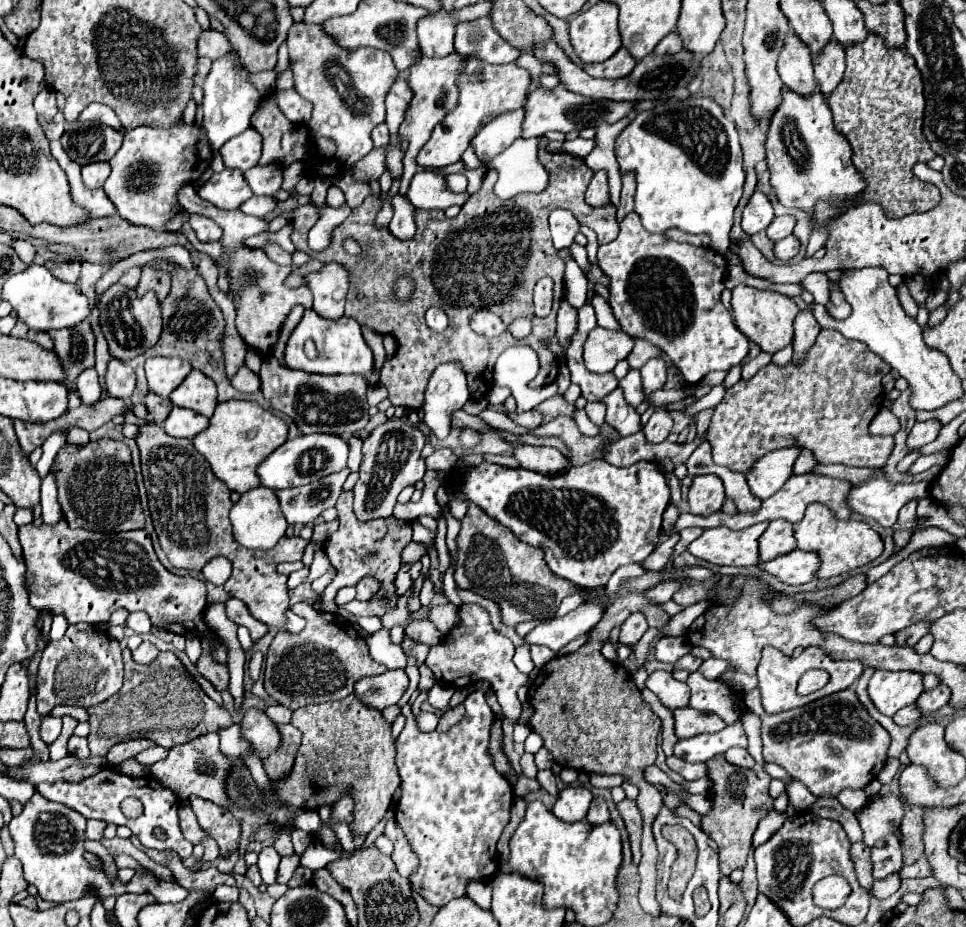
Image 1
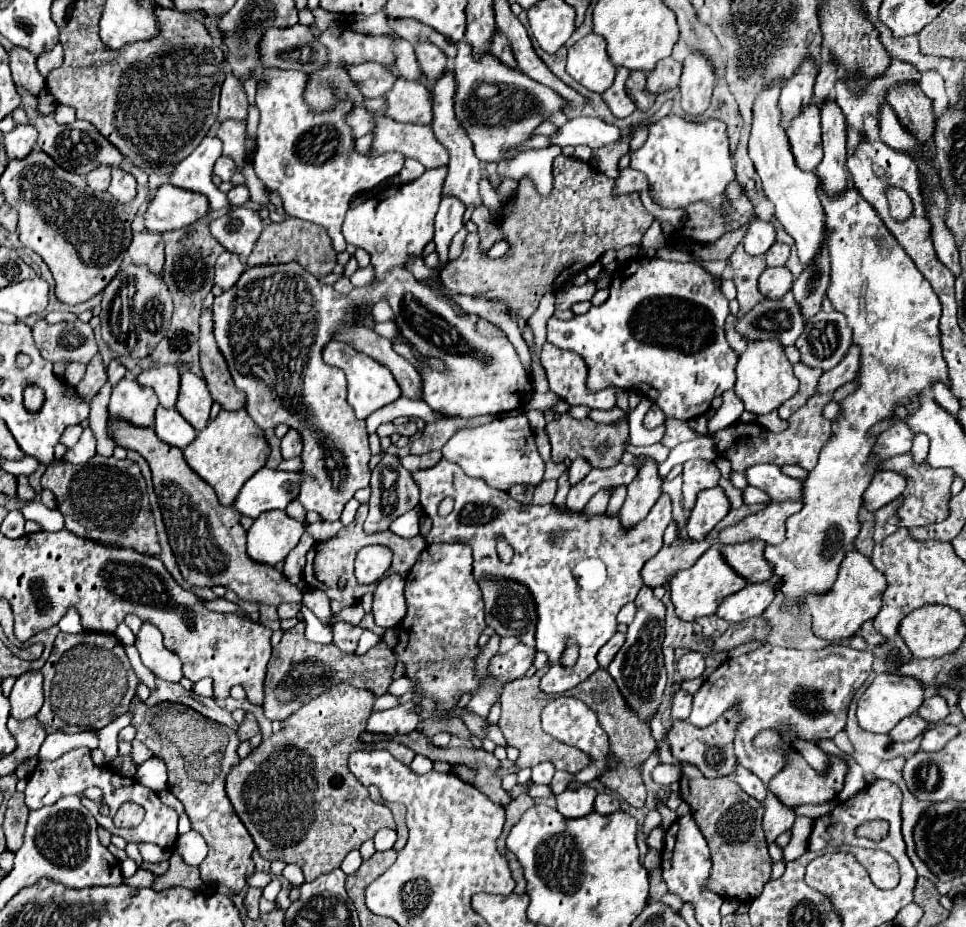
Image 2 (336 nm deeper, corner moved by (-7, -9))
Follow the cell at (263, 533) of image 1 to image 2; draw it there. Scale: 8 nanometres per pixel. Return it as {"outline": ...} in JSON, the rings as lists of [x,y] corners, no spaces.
{"outline":[[[283,510],[261,514],[247,532],[247,554],[253,562],[275,566],[299,544],[305,526],[289,518]]]}

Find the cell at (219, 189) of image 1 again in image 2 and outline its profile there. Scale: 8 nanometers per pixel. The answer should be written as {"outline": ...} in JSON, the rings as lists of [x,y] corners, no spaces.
{"outline":[[[161,184],[151,196],[143,218],[147,230],[167,232],[185,228],[207,212],[209,204],[203,194],[181,190],[171,184]]]}

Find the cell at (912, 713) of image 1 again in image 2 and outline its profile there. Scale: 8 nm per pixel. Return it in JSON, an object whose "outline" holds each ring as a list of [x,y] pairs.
{"outline":[[[911,714],[911,716],[903,718],[903,720],[889,732],[889,736],[891,736],[893,740],[897,740],[897,742],[909,742],[909,740],[913,740],[915,736],[923,734],[925,728],[927,728],[927,722],[925,722],[921,716]]]}

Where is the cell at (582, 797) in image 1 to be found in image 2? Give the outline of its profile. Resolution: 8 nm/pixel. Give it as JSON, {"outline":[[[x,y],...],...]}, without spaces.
{"outline":[[[581,786],[577,790],[567,788],[557,796],[557,810],[567,818],[581,818],[593,812],[593,800],[597,792],[591,786]]]}

